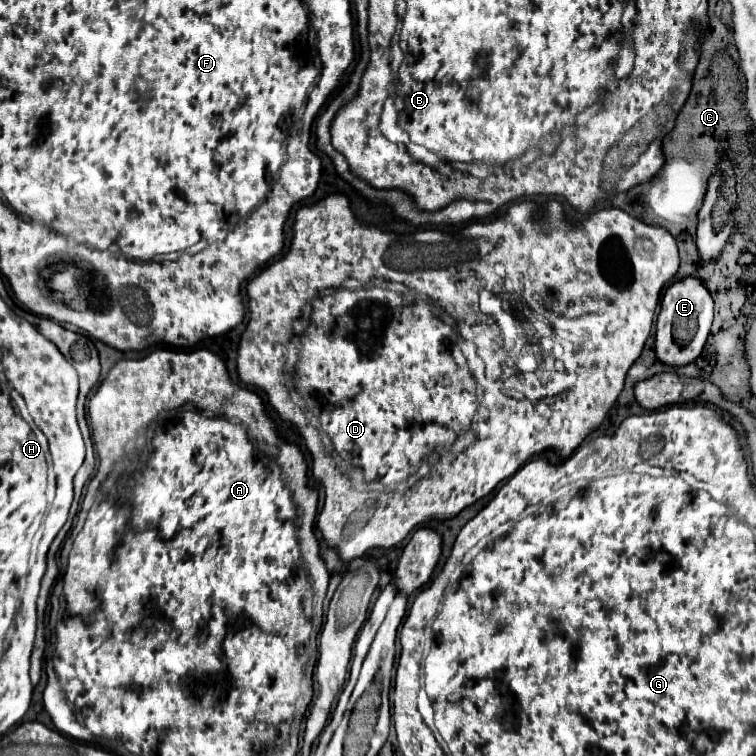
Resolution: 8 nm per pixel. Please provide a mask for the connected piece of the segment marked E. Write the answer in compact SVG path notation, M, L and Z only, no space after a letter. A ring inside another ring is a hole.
M685 276L669 284L661 298L661 310L657 318L657 336L655 336L657 358L671 366L683 366L693 362L705 346L711 322L713 322L713 298L703 280L699 280L697 276Z

